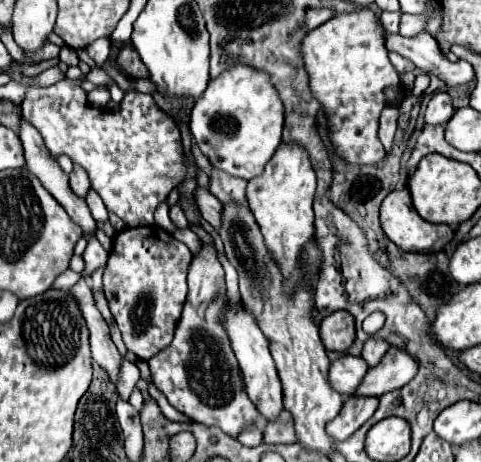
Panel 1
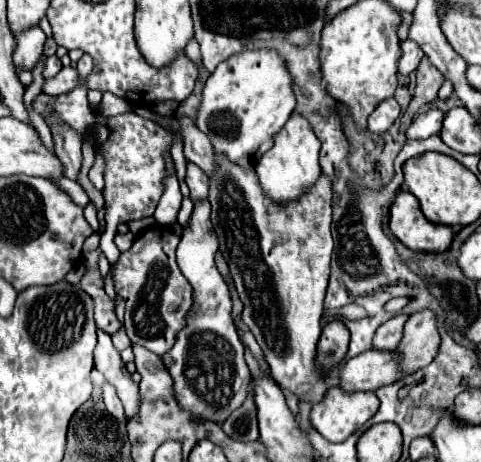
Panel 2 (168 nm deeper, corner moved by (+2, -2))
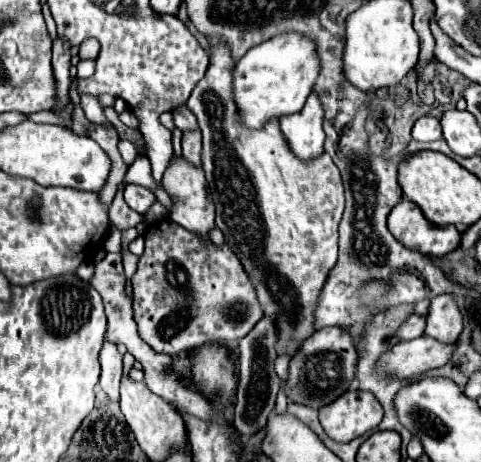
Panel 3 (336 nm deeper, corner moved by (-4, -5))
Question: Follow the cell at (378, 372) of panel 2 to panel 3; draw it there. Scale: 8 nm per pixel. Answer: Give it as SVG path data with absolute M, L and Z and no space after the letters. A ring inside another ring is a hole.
M420 336L416 340L398 342L394 350L384 352L378 360L378 374L394 376L400 380L412 380L426 370L444 366L454 354L456 344L444 344L432 336Z

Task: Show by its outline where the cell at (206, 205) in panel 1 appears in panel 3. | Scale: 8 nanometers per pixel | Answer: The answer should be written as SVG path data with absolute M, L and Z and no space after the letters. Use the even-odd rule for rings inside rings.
M200 130L184 132L182 136L182 154L194 166L200 166L200 152L202 152L202 134Z

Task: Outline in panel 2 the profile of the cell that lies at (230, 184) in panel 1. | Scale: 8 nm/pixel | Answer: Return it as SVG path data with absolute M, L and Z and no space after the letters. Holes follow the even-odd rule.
M180 119L180 127L184 133L184 155L188 161L196 163L206 175L212 175L218 169L216 153L212 151L212 143L206 135L200 135L200 129L194 127L194 121Z

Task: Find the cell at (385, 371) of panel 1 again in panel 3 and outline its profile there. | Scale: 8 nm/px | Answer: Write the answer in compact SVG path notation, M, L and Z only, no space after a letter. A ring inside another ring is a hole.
M440 294L428 310L426 334L440 342L454 342L462 332L462 312L452 294Z

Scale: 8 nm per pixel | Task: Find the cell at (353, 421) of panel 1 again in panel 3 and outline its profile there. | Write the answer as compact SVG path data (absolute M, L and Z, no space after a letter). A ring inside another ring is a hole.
M348 390L346 394L342 394L342 398L338 398L338 402L332 402L330 406L324 406L320 410L320 424L324 428L324 432L336 440L336 442L352 442L354 438L364 436L368 430L374 430L382 420L382 406L380 402L364 390Z

